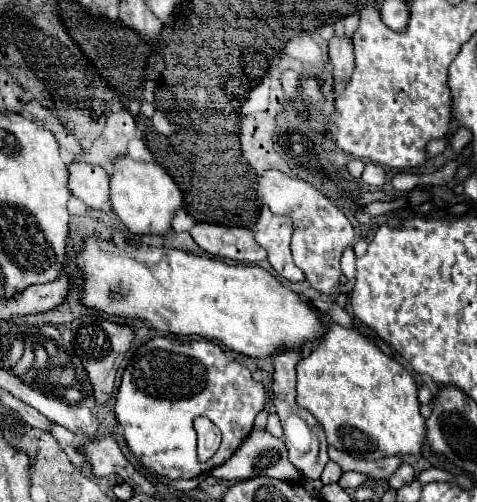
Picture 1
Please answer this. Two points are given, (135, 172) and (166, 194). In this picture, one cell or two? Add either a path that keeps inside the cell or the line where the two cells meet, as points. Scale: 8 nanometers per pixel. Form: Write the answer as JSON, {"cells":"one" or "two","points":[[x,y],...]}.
{"cells":"one","points":[[154,176]]}

